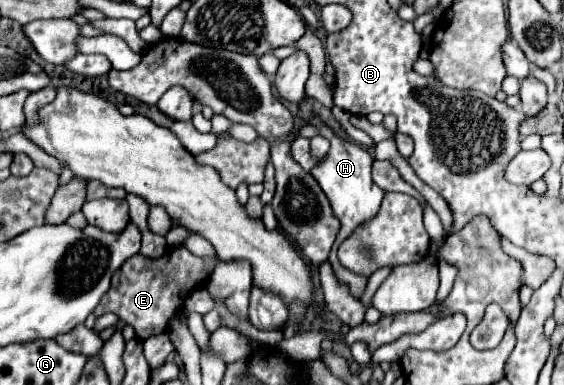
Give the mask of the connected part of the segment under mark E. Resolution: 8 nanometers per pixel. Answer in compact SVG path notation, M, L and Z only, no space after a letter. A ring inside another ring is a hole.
M174 247L168 255L160 259L142 259L142 255L134 255L112 275L112 285L100 299L94 315L114 313L120 321L134 327L138 339L148 339L150 335L164 333L168 329L168 321L182 309L184 297L196 285L204 283L212 273L216 259L202 259L192 255L186 247Z

